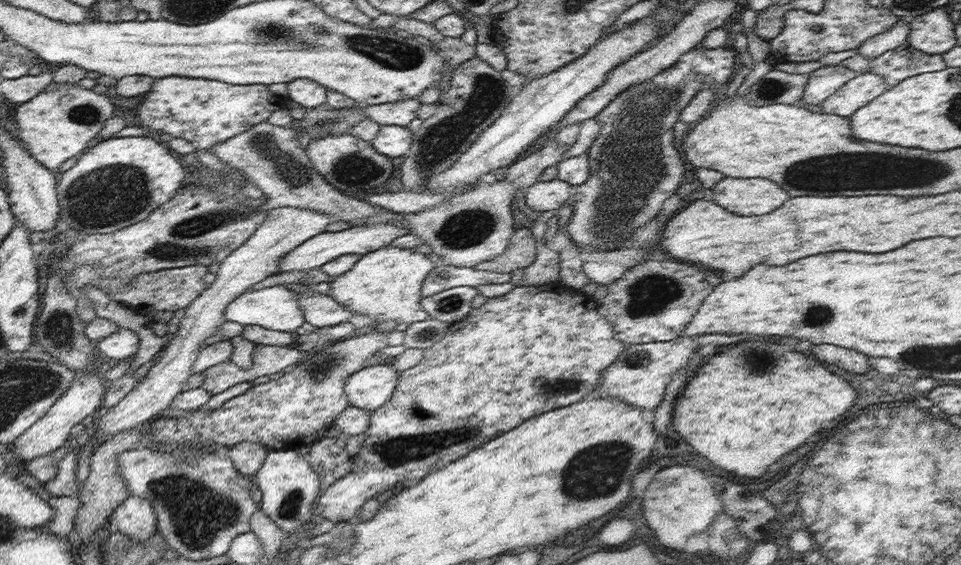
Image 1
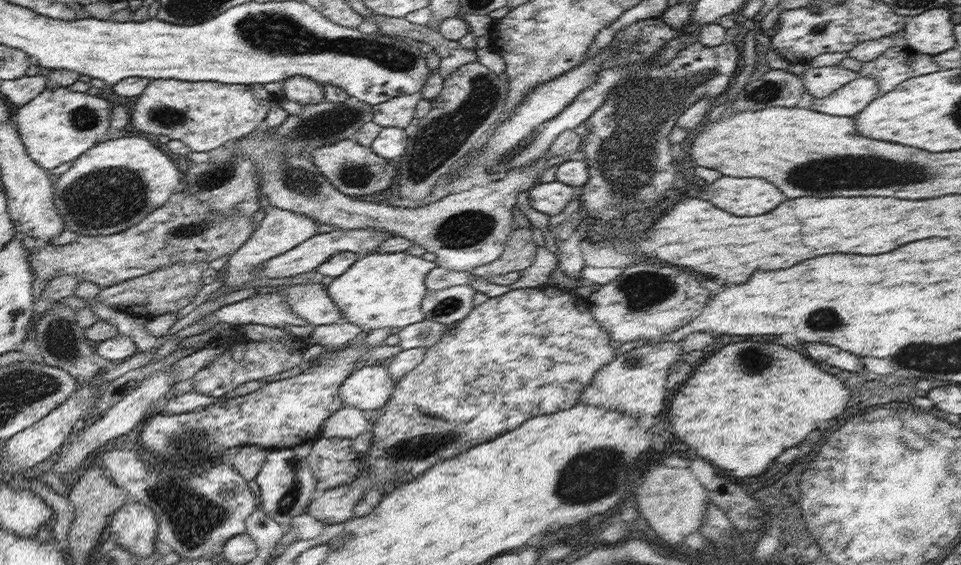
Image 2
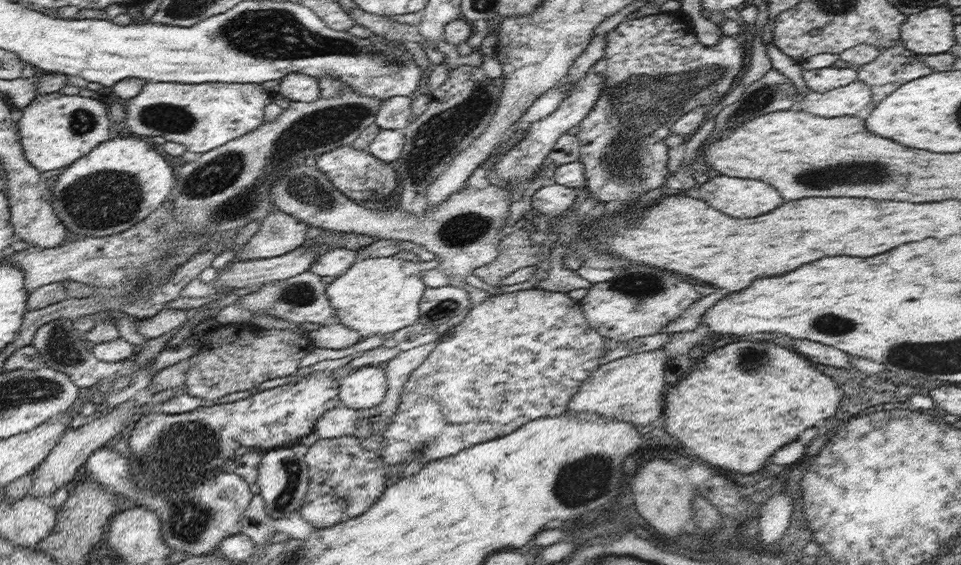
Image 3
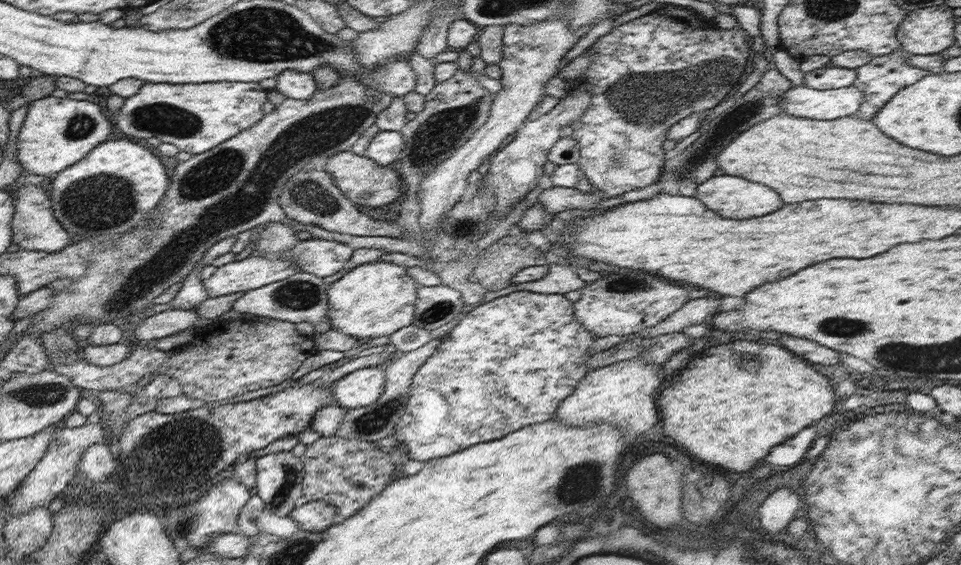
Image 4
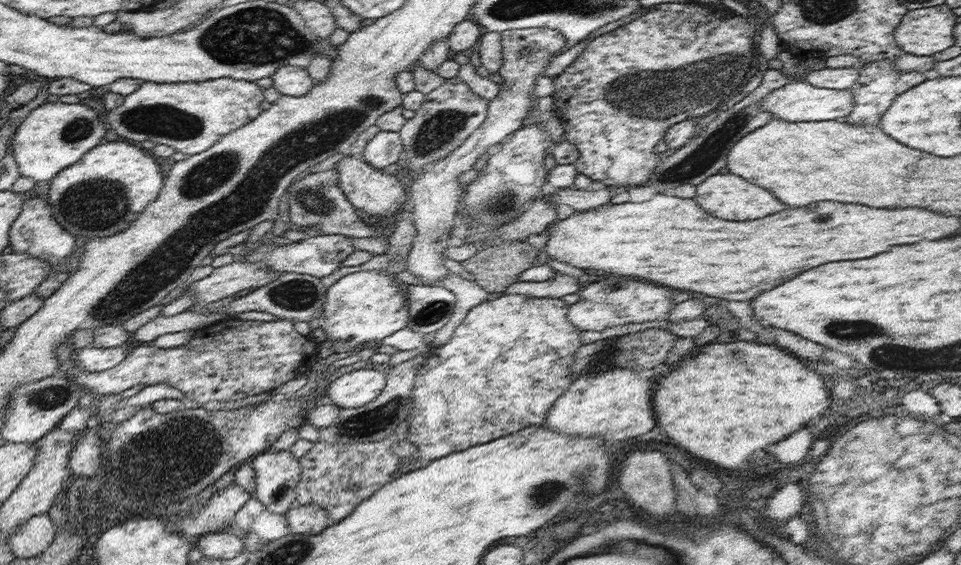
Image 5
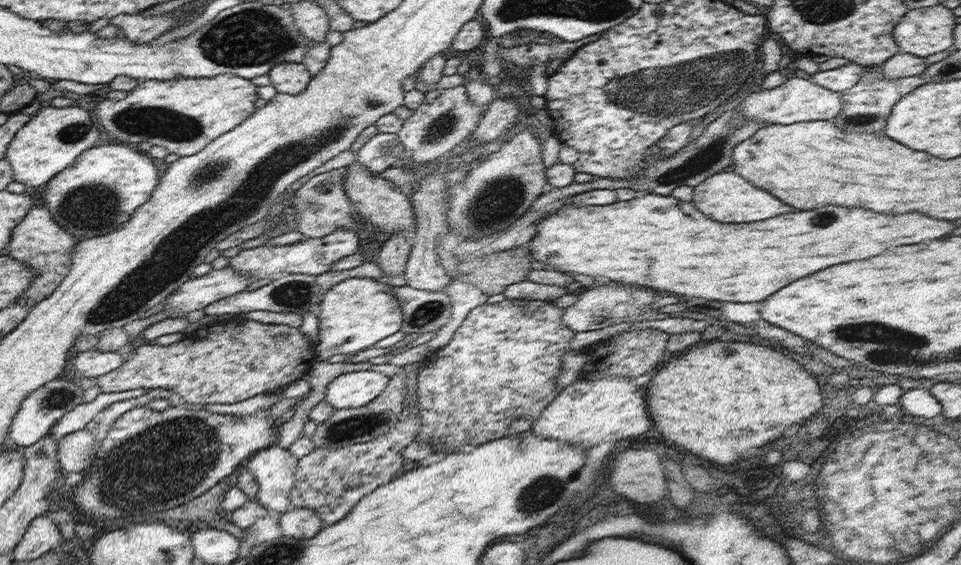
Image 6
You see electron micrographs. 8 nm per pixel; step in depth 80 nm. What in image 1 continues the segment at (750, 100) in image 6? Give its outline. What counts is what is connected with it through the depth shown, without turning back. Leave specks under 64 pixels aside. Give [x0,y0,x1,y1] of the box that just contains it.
[819,72,886,118]

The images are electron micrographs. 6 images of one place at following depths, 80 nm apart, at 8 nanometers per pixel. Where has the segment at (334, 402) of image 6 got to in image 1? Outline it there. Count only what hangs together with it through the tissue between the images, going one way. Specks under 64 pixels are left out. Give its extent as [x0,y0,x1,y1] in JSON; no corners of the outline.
[344,362,398,412]

